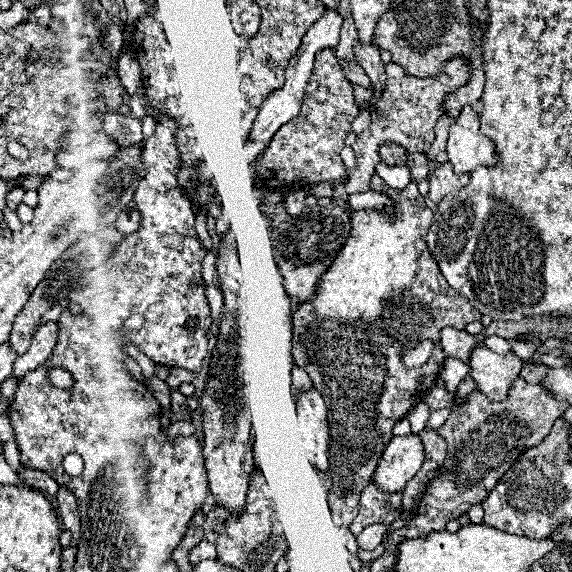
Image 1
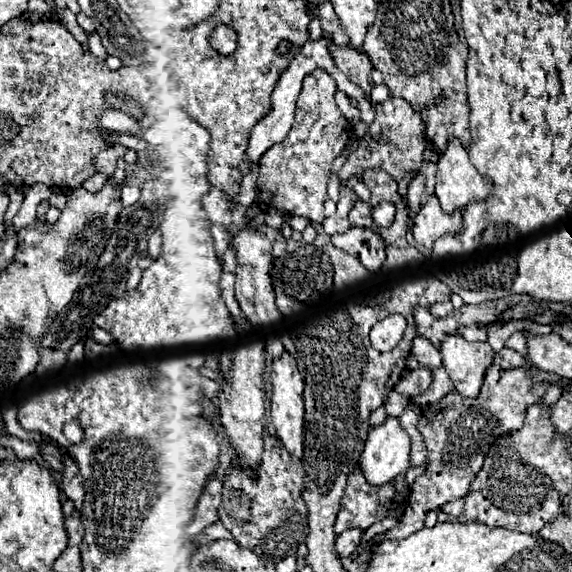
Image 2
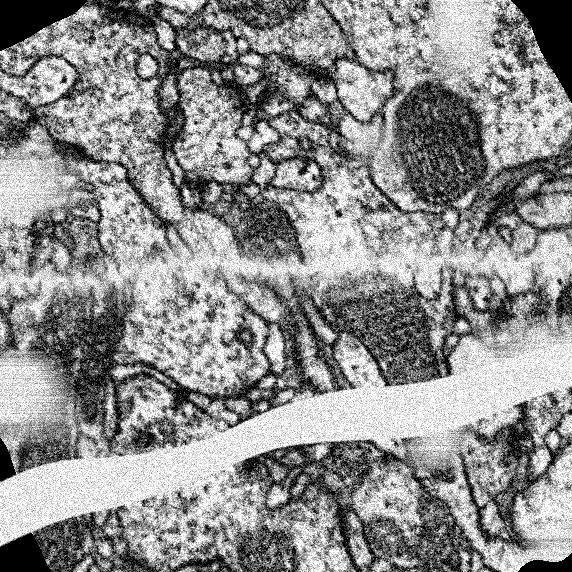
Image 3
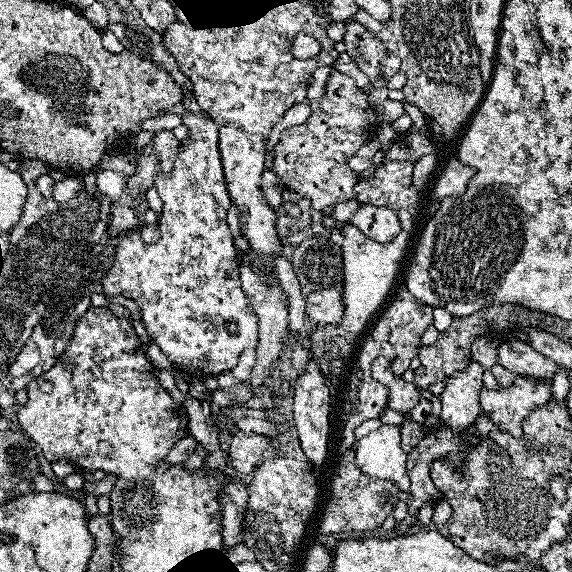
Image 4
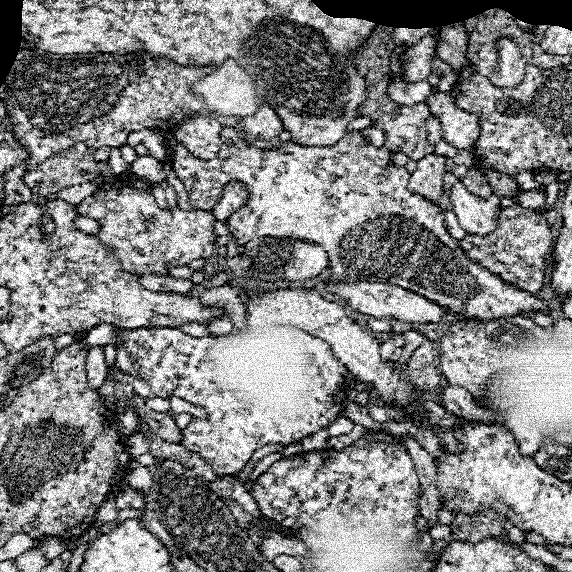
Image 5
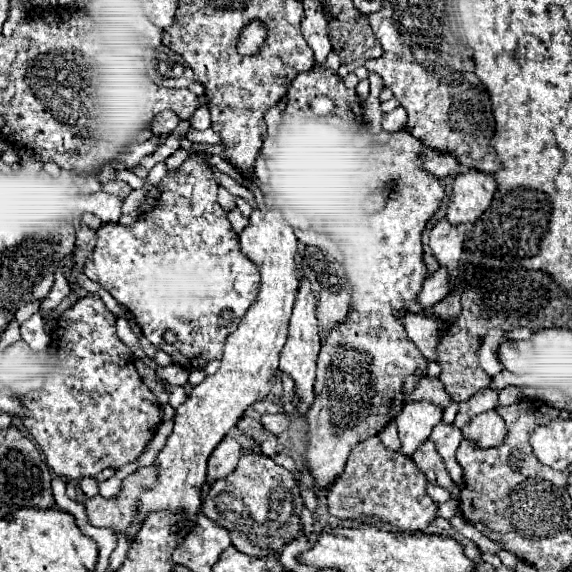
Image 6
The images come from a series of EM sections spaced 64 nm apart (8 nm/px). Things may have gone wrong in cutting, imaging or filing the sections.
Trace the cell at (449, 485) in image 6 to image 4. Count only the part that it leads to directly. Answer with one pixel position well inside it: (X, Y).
(413, 434)

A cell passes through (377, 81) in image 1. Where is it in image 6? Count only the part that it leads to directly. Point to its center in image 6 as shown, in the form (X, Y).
(350, 32)

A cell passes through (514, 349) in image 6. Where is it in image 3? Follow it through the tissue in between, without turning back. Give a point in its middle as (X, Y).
(543, 211)

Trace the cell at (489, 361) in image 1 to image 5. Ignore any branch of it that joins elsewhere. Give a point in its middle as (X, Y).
(461, 129)

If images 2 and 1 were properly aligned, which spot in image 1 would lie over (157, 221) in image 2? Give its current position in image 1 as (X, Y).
(129, 190)

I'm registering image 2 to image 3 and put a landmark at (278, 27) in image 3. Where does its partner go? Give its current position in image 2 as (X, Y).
(419, 80)

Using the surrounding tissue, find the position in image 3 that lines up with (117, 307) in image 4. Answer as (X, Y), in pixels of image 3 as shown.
(139, 370)

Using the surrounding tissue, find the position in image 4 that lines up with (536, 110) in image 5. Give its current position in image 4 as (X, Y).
(504, 483)

